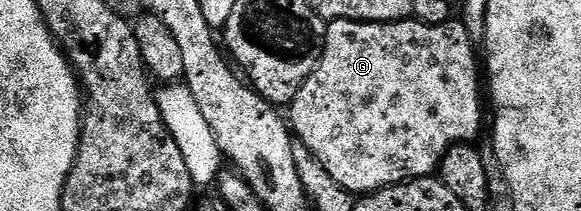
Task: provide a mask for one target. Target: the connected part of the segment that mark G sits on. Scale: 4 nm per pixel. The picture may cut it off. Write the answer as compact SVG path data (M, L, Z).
M409 18L406 20L398 20L390 24L380 24L376 20L334 20L327 25L324 34L324 49L320 55L320 61L316 64L315 70L310 74L310 78L306 78L306 82L302 86L302 90L298 90L296 97L292 99L290 111L292 111L292 120L290 116L290 128L294 133L295 139L299 143L305 144L310 150L310 154L314 154L314 158L318 158L318 162L322 162L322 166L326 166L326 174L330 174L330 178L334 178L334 182L338 182L338 186L342 186L348 192L353 194L371 194L379 190L379 188L388 188L391 184L403 184L405 180L422 180L431 177L437 171L442 162L442 158L447 154L450 149L456 144L467 144L475 141L476 135L480 132L480 127L485 127L486 116L484 120L484 108L480 105L480 88L482 92L482 72L476 69L476 52L478 56L478 48L474 45L474 37L468 32L468 28L460 18L450 18L444 24L423 24L421 20Z

